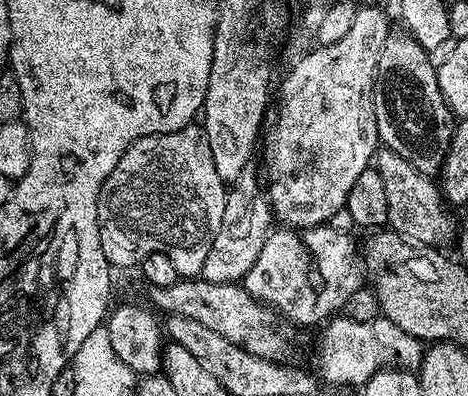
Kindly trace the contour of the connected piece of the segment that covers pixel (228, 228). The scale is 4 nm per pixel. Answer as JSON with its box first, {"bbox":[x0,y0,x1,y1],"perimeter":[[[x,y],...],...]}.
{"bbox":[201,168,273,283],"perimeter":[[[249,168],[230,183],[225,200],[225,216],[221,216],[221,228],[209,244],[209,256],[205,256],[201,277],[206,282],[242,283],[249,268],[257,264],[257,255],[261,253],[272,226],[273,215],[264,183],[260,175],[258,178],[254,169]]]}

